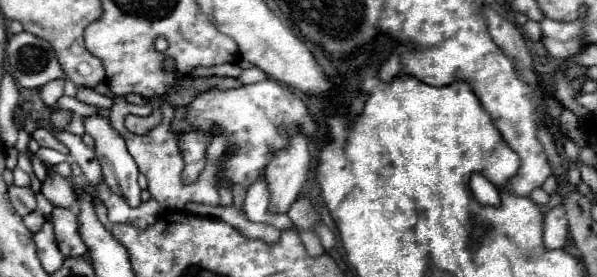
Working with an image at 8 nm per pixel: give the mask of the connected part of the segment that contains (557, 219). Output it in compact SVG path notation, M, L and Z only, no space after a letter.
M558 204L548 210L544 218L544 246L546 248L564 248L568 240L568 220L564 216L564 206Z

